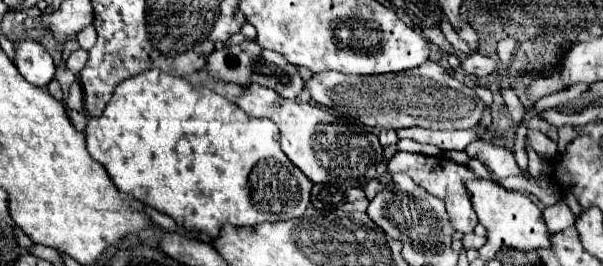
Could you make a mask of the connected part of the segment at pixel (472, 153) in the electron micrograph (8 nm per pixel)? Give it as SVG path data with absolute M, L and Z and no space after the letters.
M473 141L465 151L469 157L479 157L479 161L483 161L501 179L505 179L509 175L525 177L525 173L517 167L514 155L509 149L497 147L487 141Z

